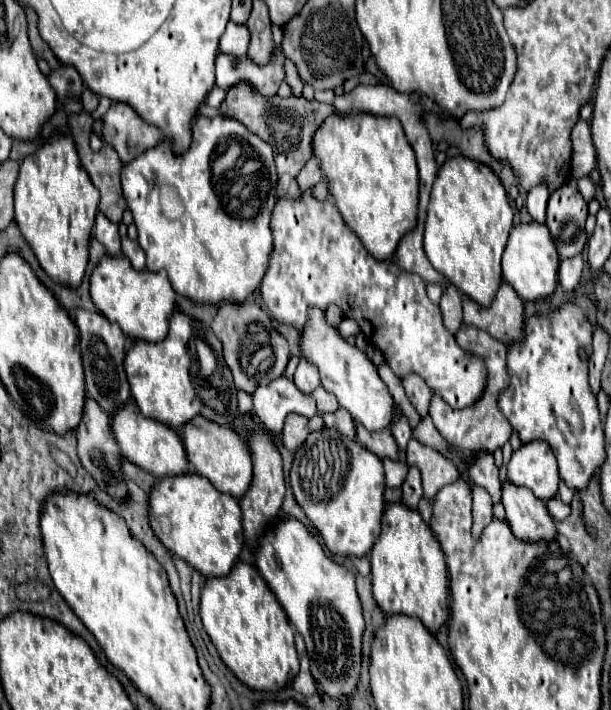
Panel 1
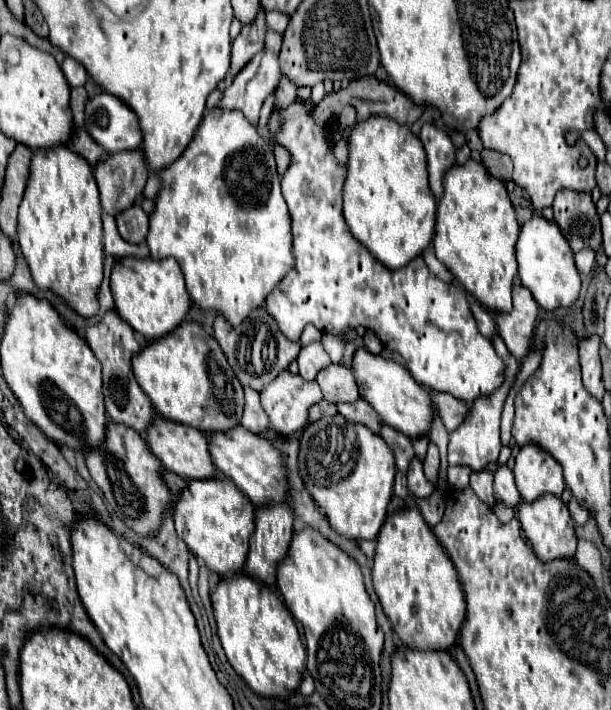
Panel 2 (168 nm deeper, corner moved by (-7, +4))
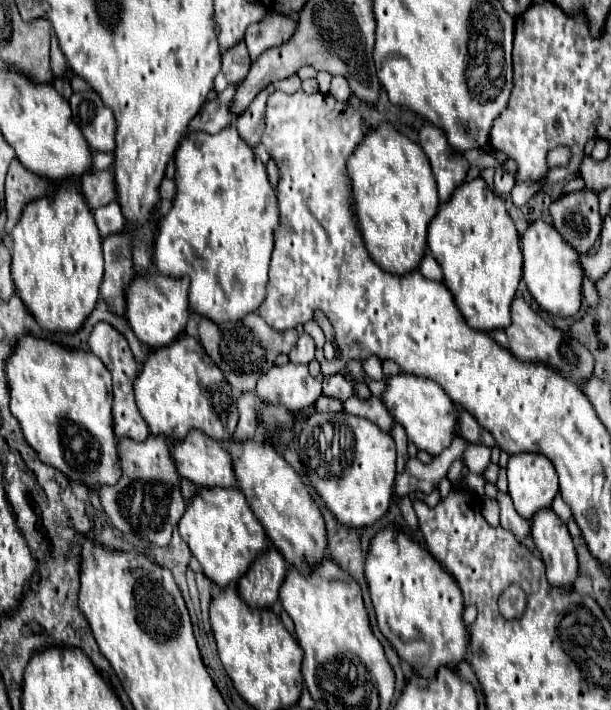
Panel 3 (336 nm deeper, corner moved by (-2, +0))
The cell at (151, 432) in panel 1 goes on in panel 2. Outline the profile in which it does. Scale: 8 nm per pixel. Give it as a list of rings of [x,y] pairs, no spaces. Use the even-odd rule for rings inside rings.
[[[155,418],[155,426],[147,430],[145,442],[149,444],[151,452],[161,460],[165,470],[171,470],[187,480],[207,480],[207,478],[213,478],[217,472],[217,468],[213,466],[211,454],[209,454],[209,438],[197,428],[175,424],[163,418]]]

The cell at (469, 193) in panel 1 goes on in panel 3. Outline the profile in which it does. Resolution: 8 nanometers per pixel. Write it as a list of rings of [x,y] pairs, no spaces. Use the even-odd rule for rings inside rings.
[[[482,178],[472,182],[462,182],[452,198],[440,206],[438,214],[428,226],[428,250],[438,260],[444,272],[444,284],[454,294],[456,306],[472,328],[490,332],[506,328],[510,324],[510,304],[514,300],[516,288],[522,278],[522,250],[520,238],[514,228],[512,218],[506,212],[504,200],[498,198]]]

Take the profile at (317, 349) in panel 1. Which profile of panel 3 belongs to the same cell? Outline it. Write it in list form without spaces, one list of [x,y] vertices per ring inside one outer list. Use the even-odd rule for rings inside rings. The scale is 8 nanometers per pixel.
[[[412,374],[388,376],[386,388],[382,392],[382,402],[386,404],[394,422],[398,422],[406,430],[408,440],[414,442],[418,446],[418,450],[424,450],[424,452],[436,456],[436,454],[440,454],[440,450],[444,450],[450,444],[452,436],[456,434],[454,424],[456,424],[458,410],[452,404],[452,400],[446,398],[444,390],[428,378],[418,378]]]

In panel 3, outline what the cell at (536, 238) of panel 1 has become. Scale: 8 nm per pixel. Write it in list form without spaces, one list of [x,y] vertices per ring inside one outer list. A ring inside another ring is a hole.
[[[536,220],[528,226],[522,236],[522,254],[524,254],[524,274],[528,292],[538,302],[538,306],[556,316],[574,316],[580,308],[580,290],[582,290],[582,268],[578,252],[564,242],[560,232],[544,222]]]

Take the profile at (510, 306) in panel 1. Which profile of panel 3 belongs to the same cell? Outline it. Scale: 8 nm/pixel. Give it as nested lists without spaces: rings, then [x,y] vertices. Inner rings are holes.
[[[516,296],[512,302],[512,322],[510,326],[504,330],[508,336],[508,344],[510,344],[510,354],[522,362],[542,362],[548,364],[552,368],[556,368],[562,376],[570,376],[572,382],[582,384],[586,378],[592,376],[592,354],[578,344],[576,340],[572,340],[568,334],[564,334],[562,330],[550,328],[528,304],[522,296]]]

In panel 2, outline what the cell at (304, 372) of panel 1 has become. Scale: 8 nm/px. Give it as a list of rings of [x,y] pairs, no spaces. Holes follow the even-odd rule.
[[[313,342],[313,344],[303,346],[297,356],[297,362],[299,362],[299,376],[303,380],[315,380],[317,372],[331,364],[329,354],[325,352],[321,342]]]

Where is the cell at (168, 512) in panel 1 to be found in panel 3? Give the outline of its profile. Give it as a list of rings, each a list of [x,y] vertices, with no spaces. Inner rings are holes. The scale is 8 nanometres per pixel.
[[[200,488],[188,502],[178,532],[198,558],[202,572],[222,588],[236,582],[254,558],[268,548],[262,524],[252,514],[238,488]]]

